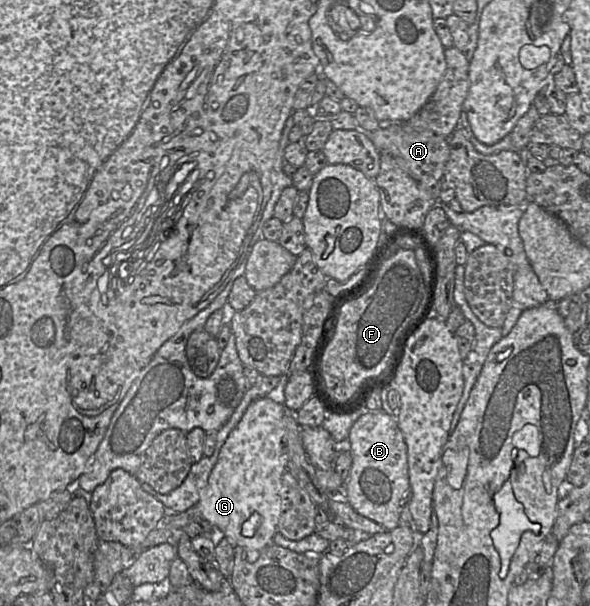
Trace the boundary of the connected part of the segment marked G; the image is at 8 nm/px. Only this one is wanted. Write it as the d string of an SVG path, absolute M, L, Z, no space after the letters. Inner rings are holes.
M267 397L252 402L221 447L217 462L210 473L207 485L201 491L198 503L184 512L164 515L140 545L140 552L167 542L176 530L182 529L194 520L207 520L214 529L223 533L234 548L243 549L246 560L256 561L260 551L272 544L277 532L281 511L282 476L287 470L287 410L284 404Z

